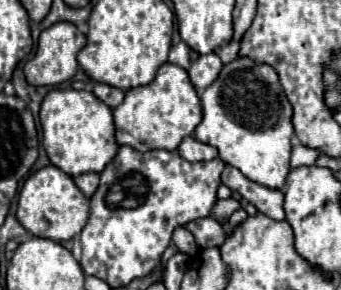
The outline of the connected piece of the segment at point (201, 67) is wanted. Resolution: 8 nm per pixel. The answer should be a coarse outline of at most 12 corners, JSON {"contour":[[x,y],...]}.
{"contour":[[215,52],[199,56],[187,70],[191,84],[203,92],[221,72]]}

